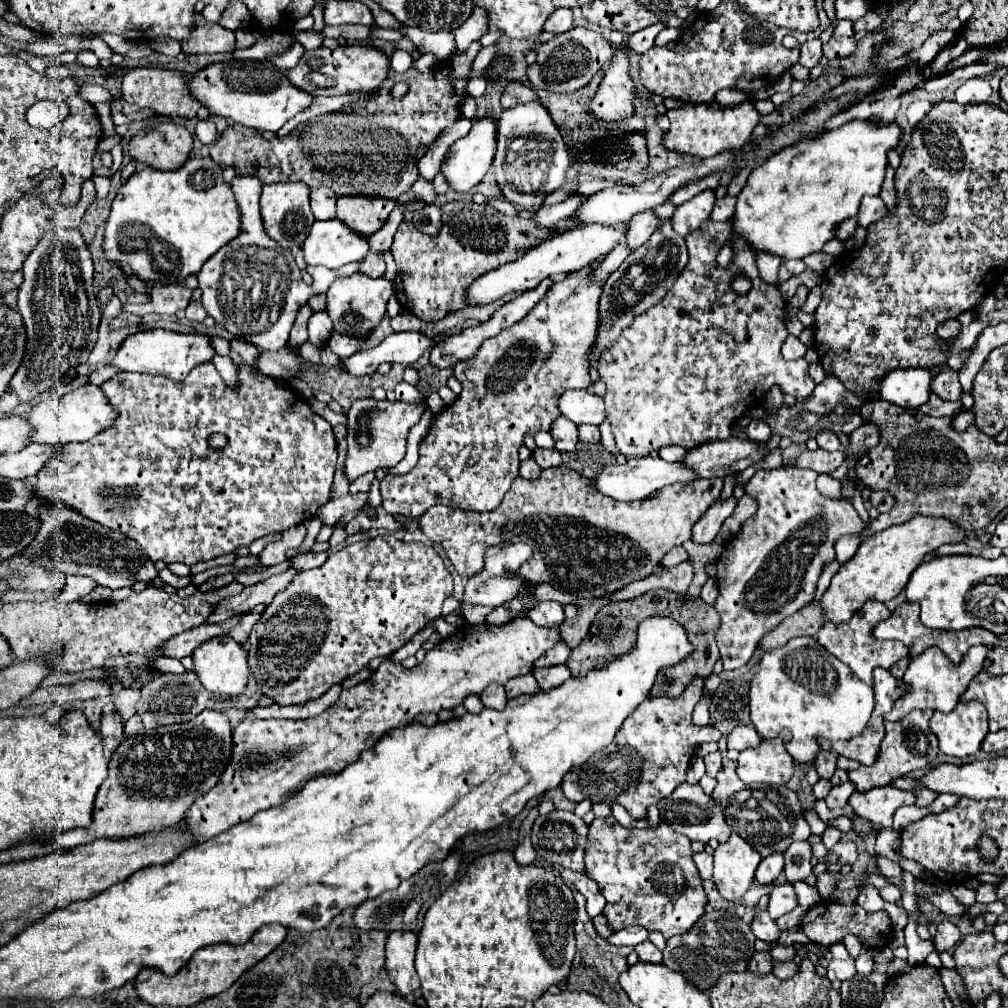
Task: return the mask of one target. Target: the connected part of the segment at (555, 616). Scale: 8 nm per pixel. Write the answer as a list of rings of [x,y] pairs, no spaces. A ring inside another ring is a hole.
[[[541,601],[535,609],[529,611],[529,619],[539,625],[539,627],[545,627],[545,629],[551,629],[551,627],[557,627],[565,621],[563,617],[563,605],[557,603],[557,601]]]

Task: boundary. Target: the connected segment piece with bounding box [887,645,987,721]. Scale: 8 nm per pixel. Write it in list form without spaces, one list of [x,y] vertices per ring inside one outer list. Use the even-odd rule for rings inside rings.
[[[975,645],[965,653],[965,659],[961,661],[961,665],[953,665],[941,649],[931,647],[925,653],[921,653],[919,657],[911,659],[911,665],[907,669],[907,673],[903,675],[903,681],[909,685],[911,691],[907,691],[891,709],[891,713],[887,713],[887,721],[899,721],[903,719],[907,713],[911,713],[913,709],[933,709],[933,711],[943,711],[949,713],[955,709],[955,705],[959,703],[959,697],[965,693],[967,685],[971,683],[971,679],[975,675],[979,675],[979,671],[983,669],[983,659],[987,657],[987,647],[983,645]]]

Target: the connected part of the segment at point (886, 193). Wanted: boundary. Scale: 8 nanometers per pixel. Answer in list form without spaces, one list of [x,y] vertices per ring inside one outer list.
[[[887,165],[887,173],[885,173],[885,181],[883,181],[883,187],[881,187],[881,193],[879,197],[885,201],[885,205],[889,205],[889,211],[893,213],[895,209],[895,183],[893,183],[893,175],[895,175],[895,169],[891,165]]]

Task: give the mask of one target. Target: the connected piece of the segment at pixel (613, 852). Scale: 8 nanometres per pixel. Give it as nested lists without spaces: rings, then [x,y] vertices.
[[[613,815],[595,819],[589,825],[585,845],[585,875],[599,885],[601,895],[607,899],[601,915],[613,931],[641,925],[669,939],[687,933],[697,923],[705,913],[707,895],[693,863],[691,841],[663,822],[655,828],[655,834],[658,841],[653,841],[651,829],[627,829]]]

